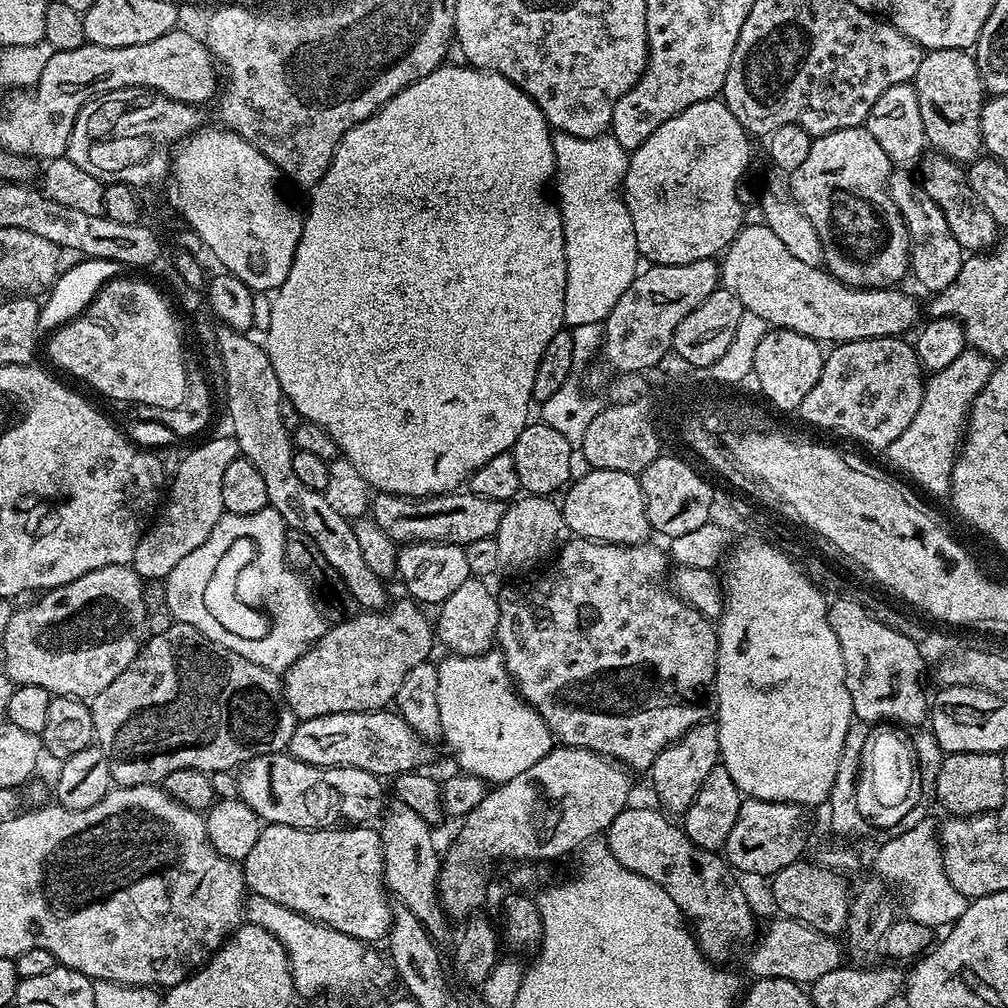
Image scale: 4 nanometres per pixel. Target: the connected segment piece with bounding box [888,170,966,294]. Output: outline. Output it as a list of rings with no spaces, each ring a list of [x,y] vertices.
[[[896,170],[888,178],[888,193],[898,206],[904,223],[908,226],[908,239],[910,241],[910,272],[928,294],[935,294],[946,290],[954,278],[958,278],[958,270],[962,270],[966,253],[958,246],[958,238],[950,234],[950,226],[946,226],[944,212],[926,194],[923,184],[908,170]]]

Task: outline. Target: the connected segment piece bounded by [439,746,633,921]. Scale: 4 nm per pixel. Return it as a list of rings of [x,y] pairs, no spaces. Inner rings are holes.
[[[553,747],[544,758],[539,759],[516,778],[485,791],[482,802],[462,817],[464,824],[456,841],[443,853],[440,865],[440,907],[453,921],[463,921],[477,911],[488,892],[488,866],[495,860],[507,862],[544,862],[556,860],[579,844],[587,845],[591,836],[607,833],[622,809],[629,807],[628,795],[632,792],[633,777],[615,760],[599,756],[585,748]]]

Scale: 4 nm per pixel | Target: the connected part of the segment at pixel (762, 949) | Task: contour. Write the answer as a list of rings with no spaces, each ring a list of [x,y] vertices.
[[[776,918],[772,925],[765,930],[764,933],[759,933],[758,939],[751,945],[752,953],[748,956],[748,968],[753,972],[753,977],[756,978],[786,978],[793,980],[801,986],[811,986],[815,980],[822,978],[822,974],[827,974],[830,970],[841,967],[840,948],[842,952],[842,944],[837,937],[827,936],[818,930],[814,930],[805,924],[799,924],[796,920],[787,918]]]

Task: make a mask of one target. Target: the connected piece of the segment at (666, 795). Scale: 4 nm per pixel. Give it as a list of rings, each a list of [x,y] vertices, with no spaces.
[[[715,723],[696,724],[690,730],[686,730],[682,738],[666,746],[666,750],[662,750],[662,754],[658,754],[658,758],[654,758],[652,763],[652,788],[660,799],[659,807],[673,817],[683,817],[690,802],[694,802],[694,794],[698,794],[702,786],[702,778],[706,778],[706,774],[710,774],[710,770],[714,770],[714,766],[719,763],[720,747]]]

